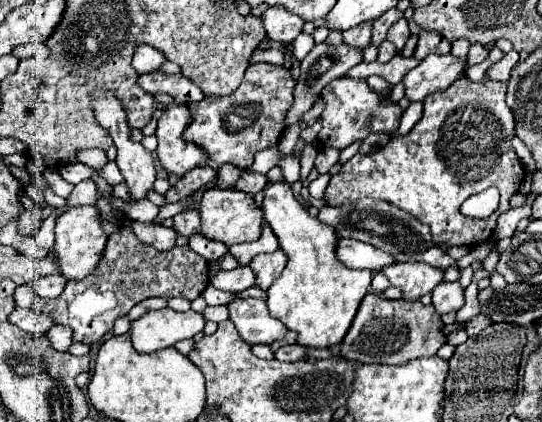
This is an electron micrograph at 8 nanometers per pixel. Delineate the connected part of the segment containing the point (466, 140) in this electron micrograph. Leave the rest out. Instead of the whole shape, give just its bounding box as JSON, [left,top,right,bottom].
[324,77,524,247]

